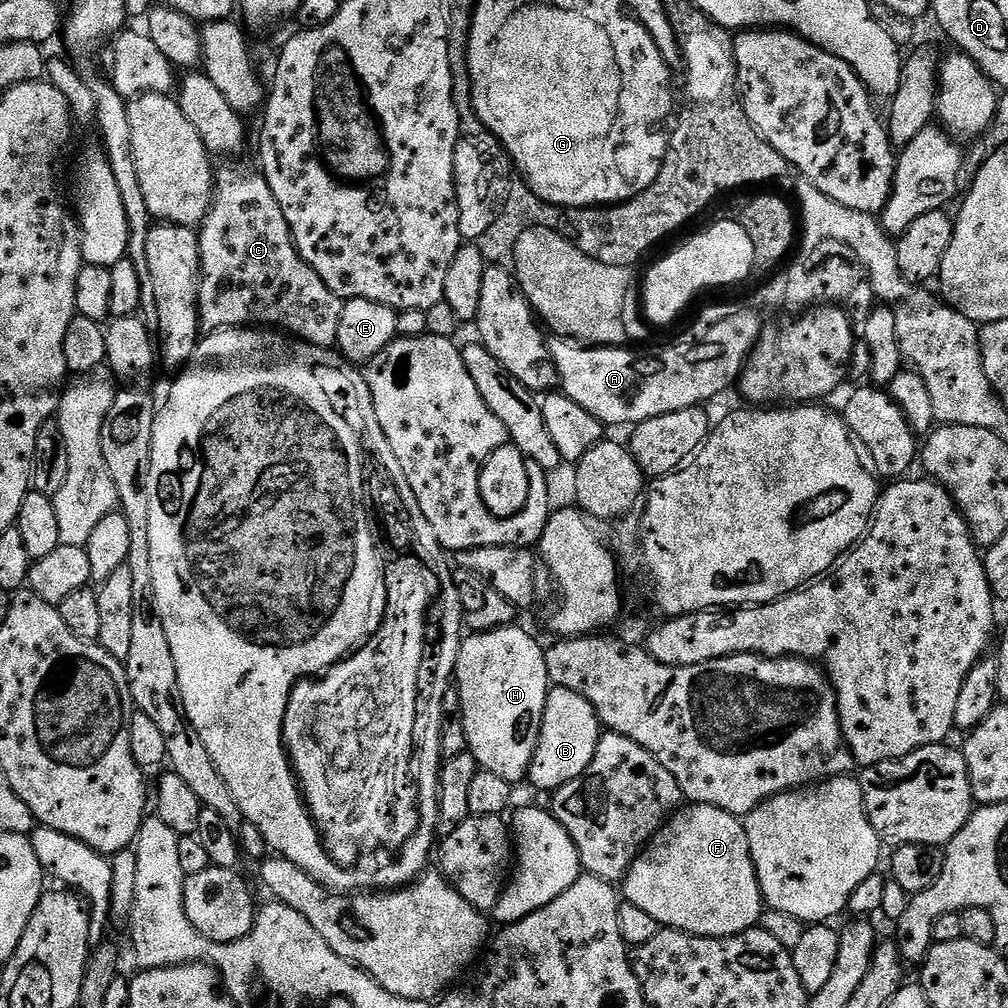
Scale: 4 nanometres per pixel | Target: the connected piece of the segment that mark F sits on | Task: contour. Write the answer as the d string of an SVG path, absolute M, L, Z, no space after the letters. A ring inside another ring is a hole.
M689 803L687 806L681 807L664 821L662 827L653 834L643 852L630 866L630 870L625 874L622 881L622 896L627 903L638 906L641 910L646 910L646 914L650 914L650 918L657 920L663 927L676 928L680 932L689 932L692 936L733 936L739 932L745 932L747 928L757 927L760 923L762 897L743 823L718 806Z

